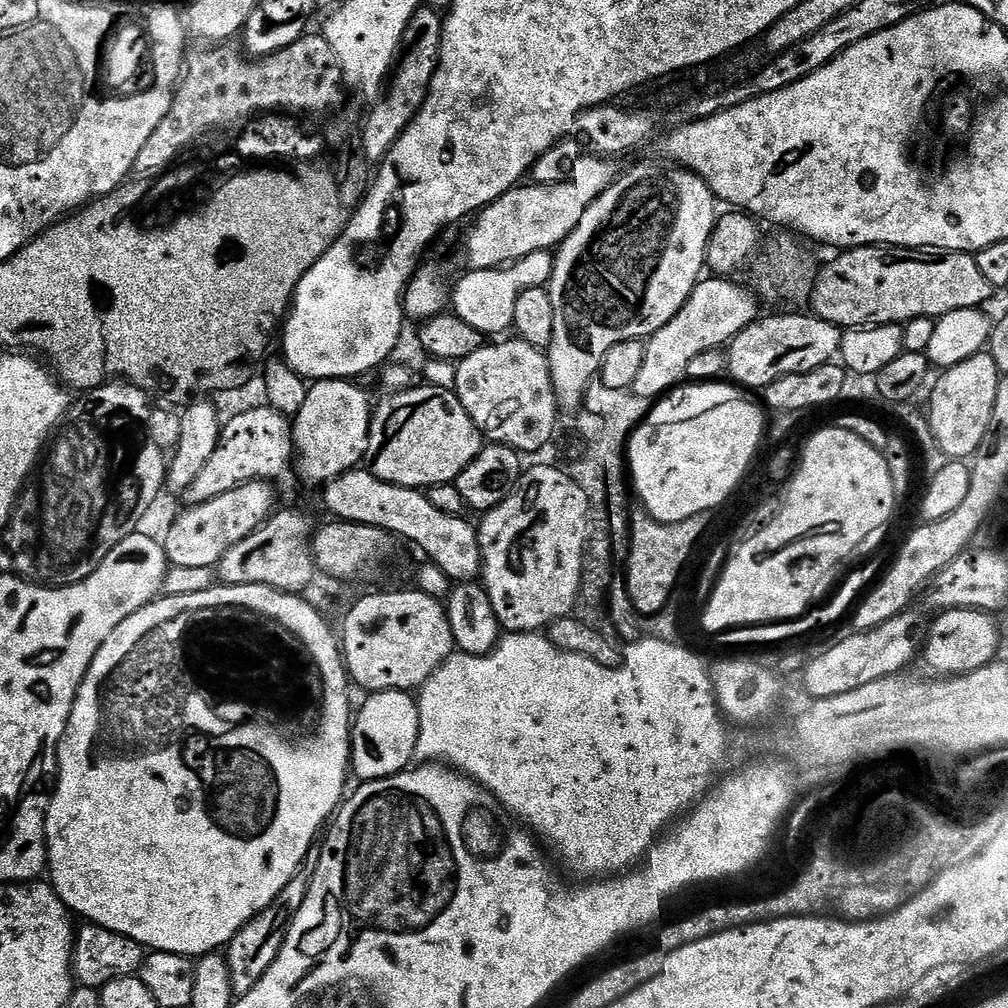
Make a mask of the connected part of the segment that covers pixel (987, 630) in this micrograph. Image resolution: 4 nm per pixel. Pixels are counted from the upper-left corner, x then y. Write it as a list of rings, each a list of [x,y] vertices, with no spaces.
[[[954,608],[943,611],[931,621],[926,632],[926,657],[928,664],[933,668],[935,675],[940,678],[951,678],[953,676],[965,676],[968,672],[973,672],[979,668],[985,668],[997,659],[996,651],[1000,648],[1000,632],[996,629],[996,624],[991,615],[984,611],[965,610]]]

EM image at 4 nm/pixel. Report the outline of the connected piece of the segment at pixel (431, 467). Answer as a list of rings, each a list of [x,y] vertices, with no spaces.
[[[420,384],[393,391],[375,405],[368,431],[370,469],[378,478],[421,490],[451,484],[485,447],[482,429],[451,387]]]

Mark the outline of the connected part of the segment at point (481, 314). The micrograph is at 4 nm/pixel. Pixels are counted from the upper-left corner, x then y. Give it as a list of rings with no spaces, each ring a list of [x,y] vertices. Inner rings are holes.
[[[551,249],[532,251],[520,260],[498,268],[474,268],[454,284],[454,304],[466,313],[481,333],[504,332],[514,324],[514,310],[524,288],[535,284],[547,285],[552,278],[555,253]]]

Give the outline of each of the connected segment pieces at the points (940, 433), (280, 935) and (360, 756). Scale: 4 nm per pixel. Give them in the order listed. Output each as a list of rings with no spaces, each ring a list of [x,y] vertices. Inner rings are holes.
[[[983,351],[977,356],[971,356],[966,362],[960,362],[958,366],[943,369],[939,375],[940,381],[931,385],[932,397],[926,407],[928,425],[949,461],[967,461],[974,456],[986,436],[1001,374],[998,366],[994,366],[994,358]]]
[[[313,846],[306,854],[304,865],[296,871],[294,878],[290,878],[290,882],[286,882],[286,890],[282,890],[282,894],[274,898],[270,907],[262,910],[250,922],[246,922],[246,926],[242,926],[242,930],[238,930],[236,937],[226,946],[233,997],[250,994],[250,990],[254,990],[258,982],[262,982],[262,974],[266,974],[266,970],[274,966],[274,958],[278,958],[282,950],[282,942],[286,938],[288,928],[298,910],[302,910],[302,902],[306,902],[306,894],[310,890],[310,882],[314,878],[319,861],[319,847]]]
[[[386,690],[371,693],[367,699],[361,708],[359,705],[352,726],[350,768],[360,782],[390,778],[405,771],[416,756],[420,733],[420,705],[412,692]]]

